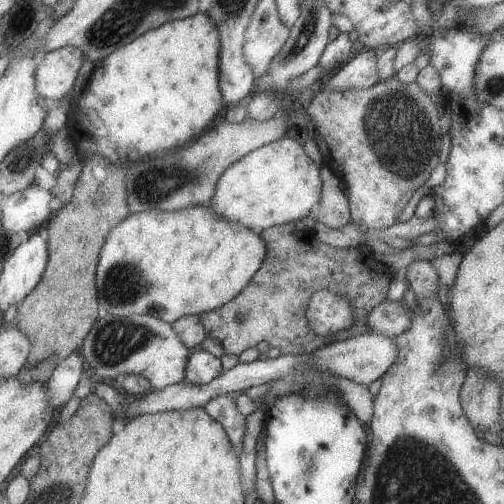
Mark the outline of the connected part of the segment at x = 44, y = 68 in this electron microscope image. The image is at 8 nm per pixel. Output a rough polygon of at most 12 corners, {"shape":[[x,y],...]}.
{"shape":[[62,46],[38,57],[35,92],[61,100],[83,52]]}

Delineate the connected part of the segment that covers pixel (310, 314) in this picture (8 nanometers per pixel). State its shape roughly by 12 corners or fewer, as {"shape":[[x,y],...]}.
{"shape":[[327,290],[310,296],[305,318],[311,335],[347,330],[353,308]]}

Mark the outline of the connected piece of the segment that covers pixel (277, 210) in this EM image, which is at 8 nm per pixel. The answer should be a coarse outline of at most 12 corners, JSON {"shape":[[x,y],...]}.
{"shape":[[285,135],[228,166],[210,207],[260,232],[307,216],[320,172]]}

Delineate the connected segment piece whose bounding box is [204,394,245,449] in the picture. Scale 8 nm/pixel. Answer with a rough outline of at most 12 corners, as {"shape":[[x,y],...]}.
{"shape":[[231,395],[211,398],[204,409],[223,427],[232,446],[241,449],[245,417]]}

